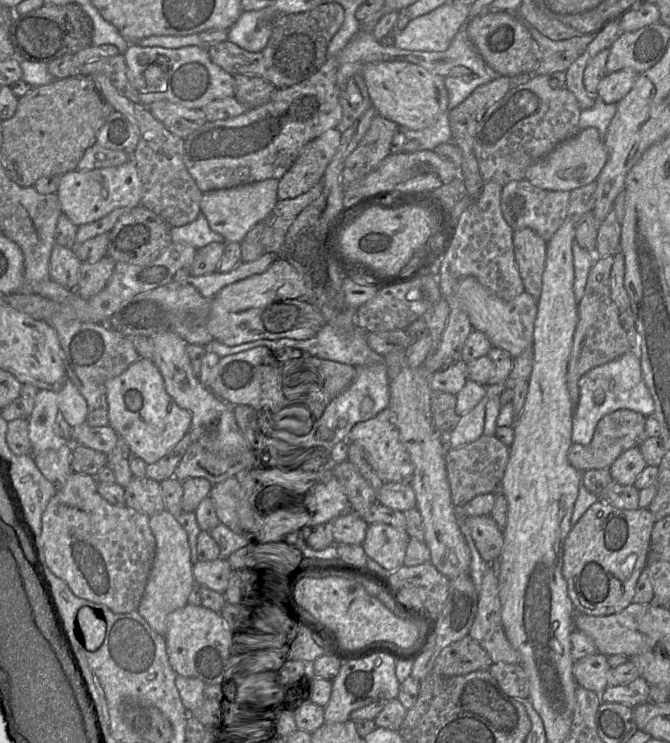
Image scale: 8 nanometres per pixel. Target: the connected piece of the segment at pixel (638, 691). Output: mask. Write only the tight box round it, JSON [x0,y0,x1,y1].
[600,677,651,709]

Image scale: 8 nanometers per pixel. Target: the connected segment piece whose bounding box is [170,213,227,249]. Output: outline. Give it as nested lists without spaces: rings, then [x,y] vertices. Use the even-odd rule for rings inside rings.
[[[202,213],[189,224],[171,227],[170,234],[172,242],[187,243],[196,249],[212,242],[227,243],[223,236],[211,230]]]

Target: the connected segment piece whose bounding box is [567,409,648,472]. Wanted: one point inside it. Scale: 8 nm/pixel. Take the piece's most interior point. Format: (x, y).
(621, 430)

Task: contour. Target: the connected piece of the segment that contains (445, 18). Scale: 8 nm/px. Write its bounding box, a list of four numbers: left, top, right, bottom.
[394,4,471,51]

